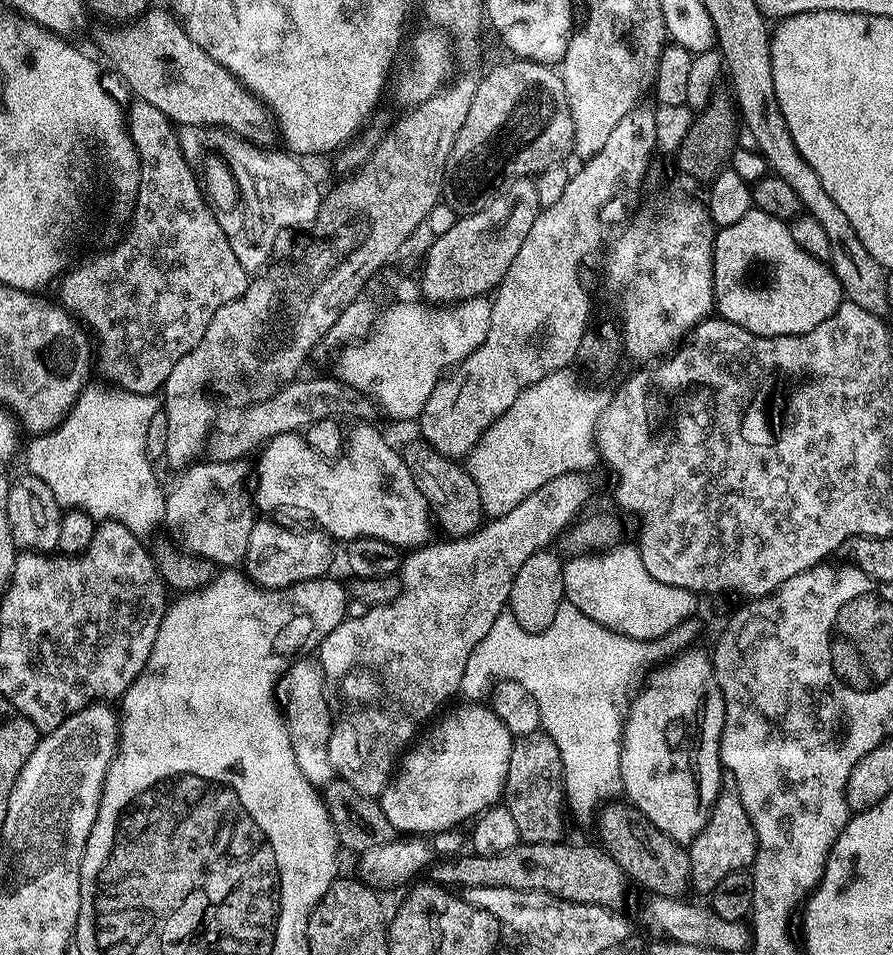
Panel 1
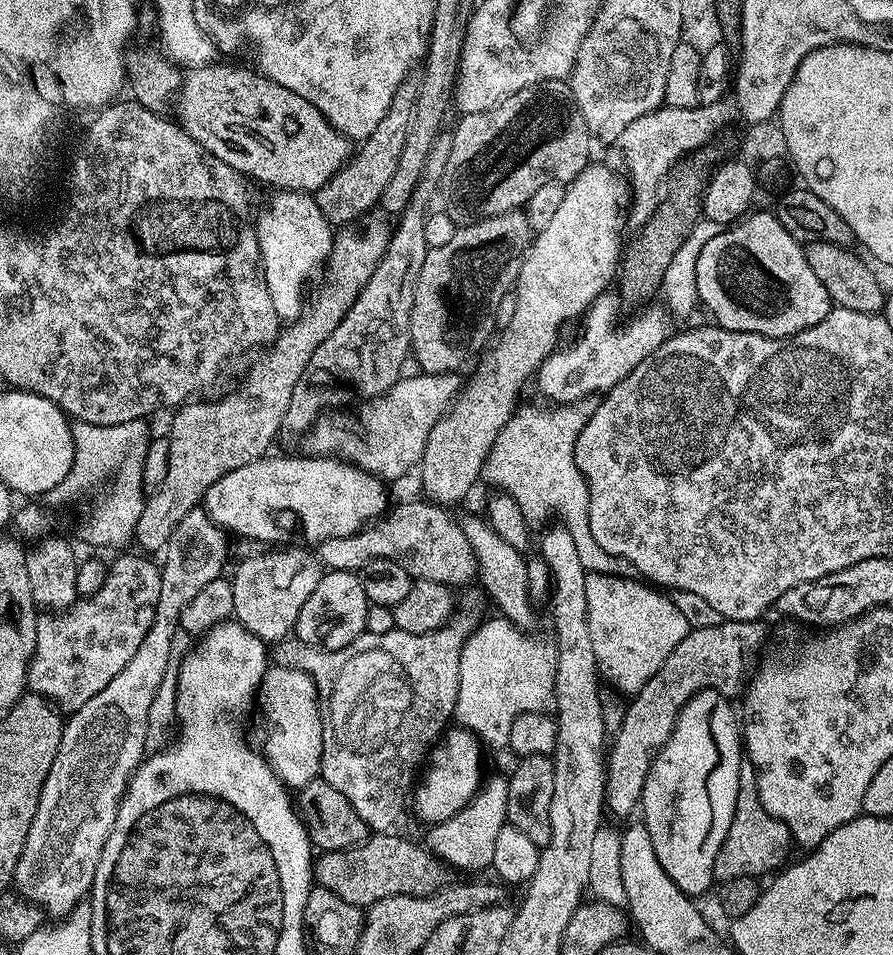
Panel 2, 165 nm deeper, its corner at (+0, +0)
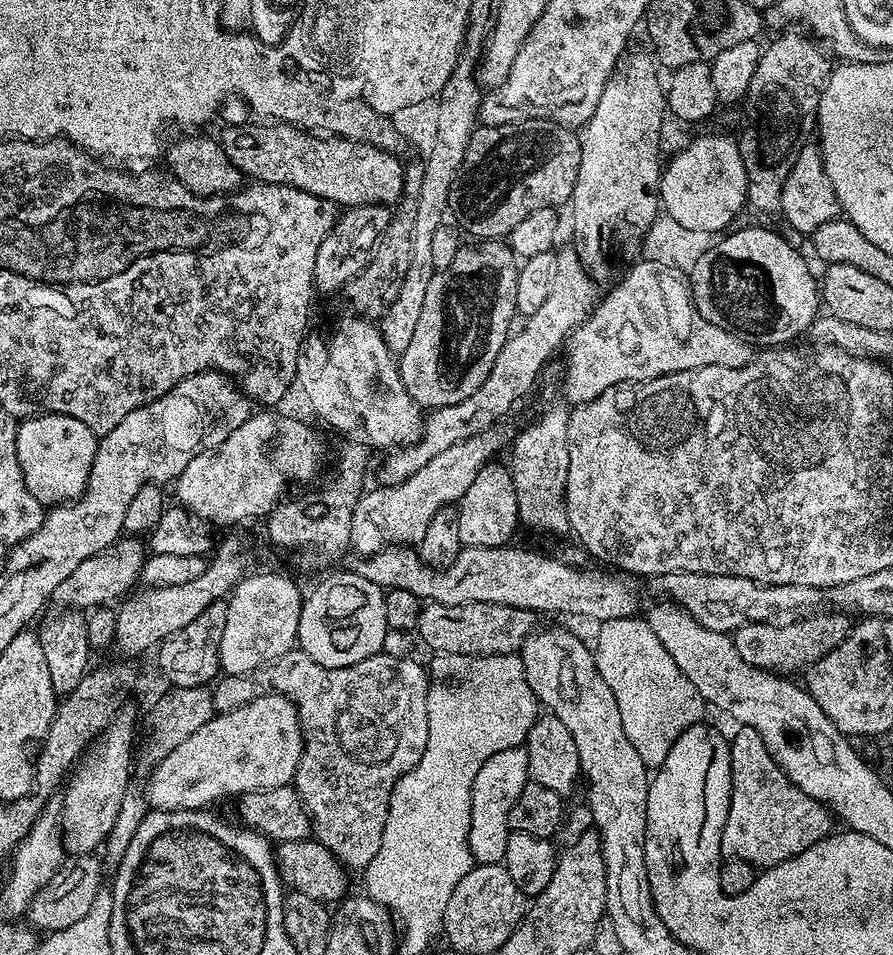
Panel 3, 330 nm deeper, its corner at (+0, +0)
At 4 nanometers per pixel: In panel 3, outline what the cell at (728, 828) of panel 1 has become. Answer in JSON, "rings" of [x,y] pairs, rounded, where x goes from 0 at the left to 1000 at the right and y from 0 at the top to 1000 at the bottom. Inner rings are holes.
{"rings":[[[832,760],[817,771],[817,802],[820,830],[809,855],[811,868],[806,871],[804,892],[807,897],[830,901],[848,911],[859,911],[887,901],[898,890],[912,886],[933,870],[934,854],[917,838],[907,836],[889,823],[867,798],[858,777],[849,764]]]}

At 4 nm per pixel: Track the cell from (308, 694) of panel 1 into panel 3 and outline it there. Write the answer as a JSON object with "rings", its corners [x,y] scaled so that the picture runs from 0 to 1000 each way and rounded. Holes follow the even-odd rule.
{"rings":[[[301,727],[284,731],[284,735],[275,735],[271,739],[267,739],[256,746],[240,748],[226,760],[222,760],[222,764],[217,764],[217,769],[213,769],[213,773],[208,773],[208,777],[199,777],[199,781],[195,781],[195,785],[190,785],[190,790],[186,790],[186,794],[181,794],[178,800],[169,805],[170,815],[163,819],[163,832],[166,841],[171,847],[181,850],[198,850],[199,848],[208,848],[209,846],[233,846],[241,838],[246,838],[250,834],[260,834],[259,836],[268,836],[274,829],[283,829],[284,827],[293,827],[295,825],[316,825],[326,822],[331,815],[334,806],[334,798],[338,794],[338,785],[340,784],[340,770],[336,763],[336,753],[334,752],[334,743],[329,737],[326,737],[318,729]]]}

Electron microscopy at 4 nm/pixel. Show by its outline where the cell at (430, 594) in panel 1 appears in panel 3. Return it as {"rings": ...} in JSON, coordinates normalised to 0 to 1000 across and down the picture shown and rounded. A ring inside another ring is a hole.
{"rings":[[[328,681],[316,685],[316,689],[302,693],[296,699],[277,704],[274,708],[247,707],[236,721],[237,739],[243,747],[256,746],[275,735],[284,735],[284,731],[301,728],[303,725],[310,729],[320,730],[326,737],[331,739],[334,752],[336,753],[336,763],[340,770],[340,784],[338,785],[338,794],[334,798],[334,806],[329,818],[331,830],[340,841],[340,847],[349,855],[349,870],[353,879],[357,880],[361,886],[368,888],[378,897],[386,910],[395,911],[394,909],[400,909],[400,911],[406,911],[417,902],[419,894],[423,894],[423,886],[428,886],[428,869],[432,869],[432,852],[437,848],[437,831],[441,827],[446,815],[450,815],[450,810],[455,810],[460,806],[477,785],[477,773],[479,772],[479,701],[474,694],[470,696],[468,692],[464,691],[465,689],[452,690],[429,685],[415,687],[405,693],[396,693],[396,697],[378,699],[364,697],[359,692],[351,691],[344,682],[336,682]]]}

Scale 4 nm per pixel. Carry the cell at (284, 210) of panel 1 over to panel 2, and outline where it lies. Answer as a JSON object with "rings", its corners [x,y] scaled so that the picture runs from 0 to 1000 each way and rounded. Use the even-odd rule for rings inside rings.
{"rings":[[[315,198],[305,205],[302,221],[287,235],[291,275],[309,330],[326,337],[339,326],[340,295],[366,275],[372,265],[374,241],[348,202]]]}

